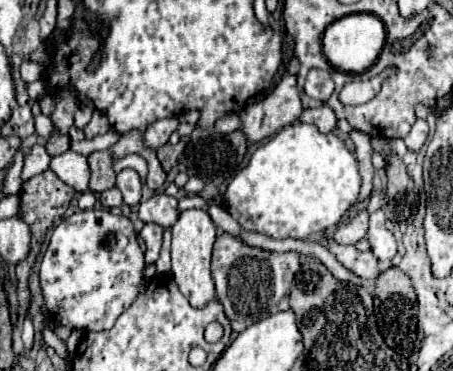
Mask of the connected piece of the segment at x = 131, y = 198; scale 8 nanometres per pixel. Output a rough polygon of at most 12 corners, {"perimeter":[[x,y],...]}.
{"perimeter":[[135,170],[117,174],[117,188],[127,206],[141,200],[141,182]]}

